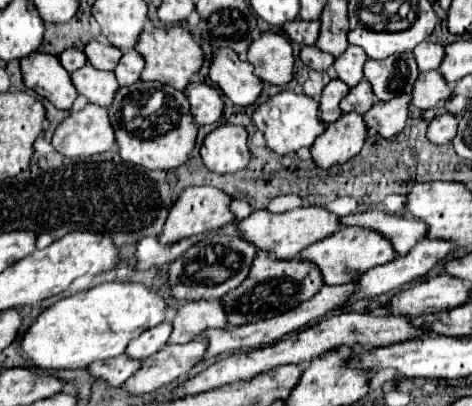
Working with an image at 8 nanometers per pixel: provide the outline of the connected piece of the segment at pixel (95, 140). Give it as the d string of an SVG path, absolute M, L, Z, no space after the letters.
M88 103L82 111L70 111L70 115L58 123L52 147L66 157L82 157L104 153L114 145L114 129L108 119L108 111L100 105Z

